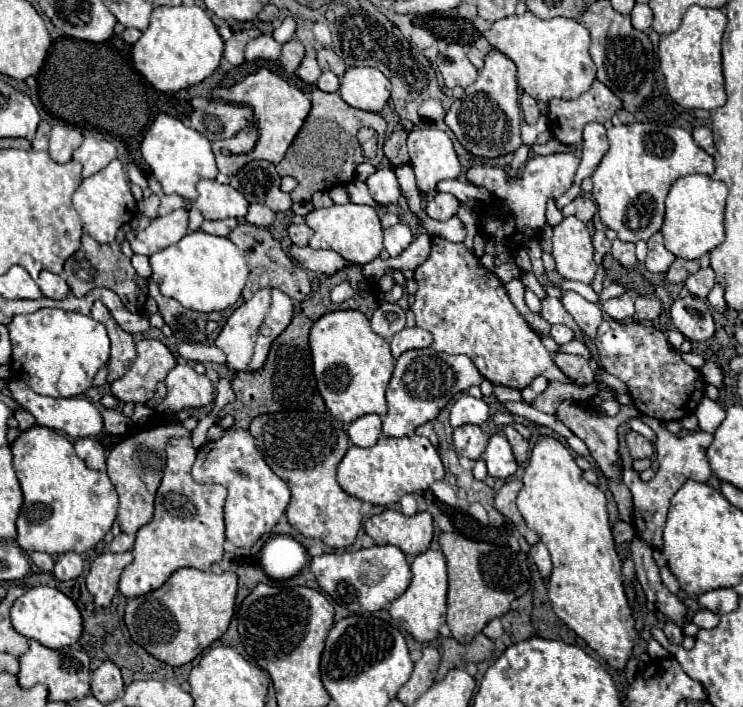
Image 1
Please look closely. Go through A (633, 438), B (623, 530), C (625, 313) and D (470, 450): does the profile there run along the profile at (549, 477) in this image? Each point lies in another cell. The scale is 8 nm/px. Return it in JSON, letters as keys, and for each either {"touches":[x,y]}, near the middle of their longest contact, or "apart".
{"A":"apart","B":{"touches":[613,535]},"C":"apart","D":"apart"}

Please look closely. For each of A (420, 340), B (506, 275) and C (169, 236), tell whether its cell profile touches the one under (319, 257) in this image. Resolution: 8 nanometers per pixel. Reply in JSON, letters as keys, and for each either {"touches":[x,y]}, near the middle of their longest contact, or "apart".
{"A":"apart","B":"apart","C":"apart"}

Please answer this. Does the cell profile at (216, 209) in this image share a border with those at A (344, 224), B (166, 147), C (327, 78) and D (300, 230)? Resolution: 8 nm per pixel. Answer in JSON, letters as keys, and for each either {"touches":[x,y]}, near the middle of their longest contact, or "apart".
{"A":"apart","B":{"touches":[197,183]},"C":"apart","D":"apart"}

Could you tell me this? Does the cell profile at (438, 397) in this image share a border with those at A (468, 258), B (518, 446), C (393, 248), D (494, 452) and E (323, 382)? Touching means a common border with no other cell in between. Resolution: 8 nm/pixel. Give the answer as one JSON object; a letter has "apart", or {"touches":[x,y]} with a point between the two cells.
{"A":{"touches":[460,354]},"B":"apart","C":"apart","D":"apart","E":{"touches":[386,388]}}

